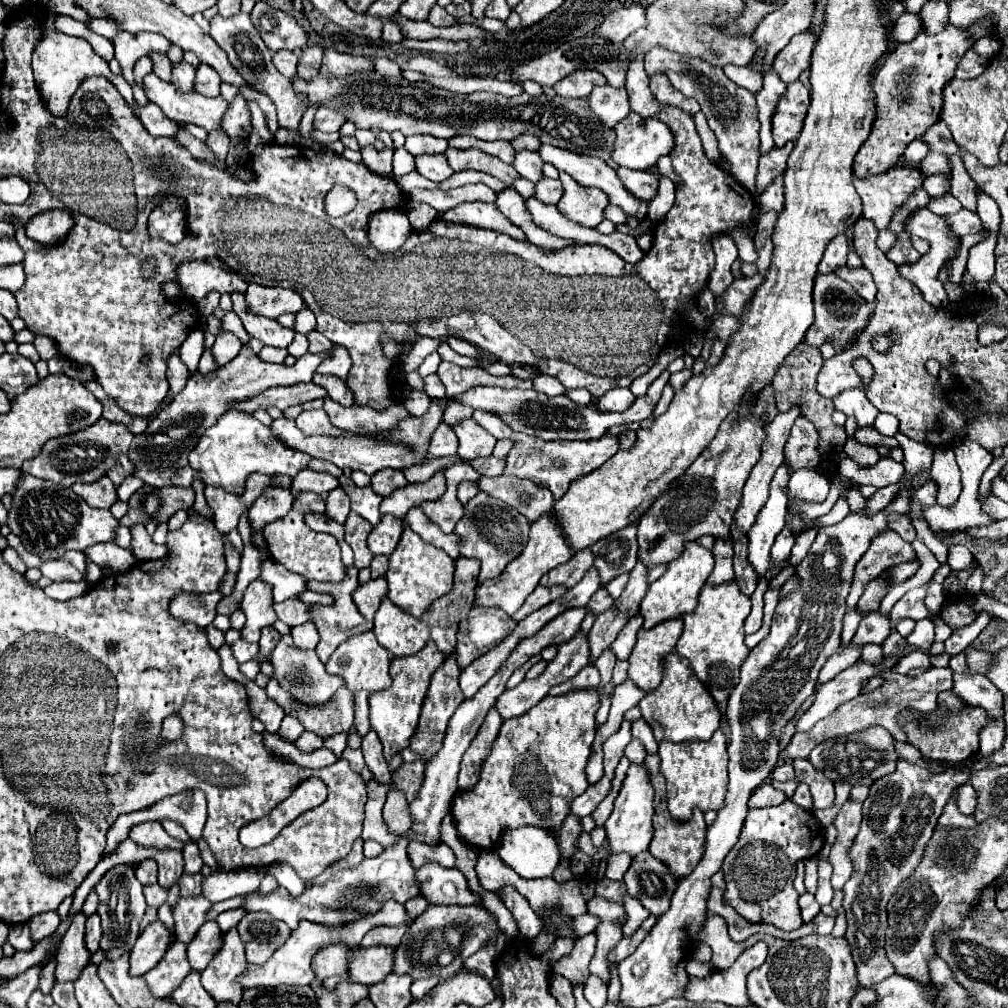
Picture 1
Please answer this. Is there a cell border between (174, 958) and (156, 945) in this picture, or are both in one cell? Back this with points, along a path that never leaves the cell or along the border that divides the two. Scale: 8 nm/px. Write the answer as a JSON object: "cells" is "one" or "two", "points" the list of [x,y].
{"cells":"two","points":[[151,970],[163,959],[174,939]]}

